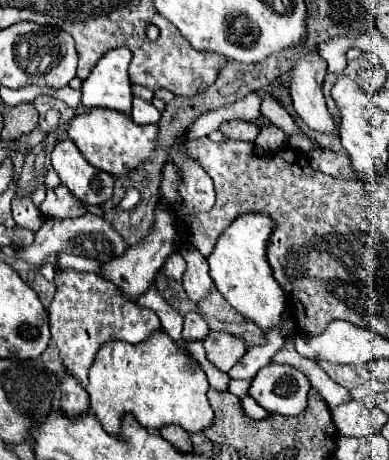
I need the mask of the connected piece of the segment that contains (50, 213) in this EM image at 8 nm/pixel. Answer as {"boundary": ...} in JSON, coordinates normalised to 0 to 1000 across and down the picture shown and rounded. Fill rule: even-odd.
{"boundary":[[[154,407],[154,411],[123,411],[118,420],[118,433],[113,441],[103,446],[103,463],[118,467],[118,472],[206,472],[216,467],[216,450],[211,441],[185,424],[175,420],[175,411]]]}

